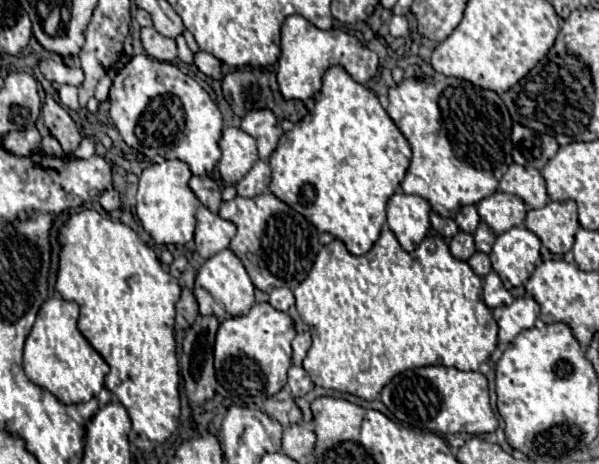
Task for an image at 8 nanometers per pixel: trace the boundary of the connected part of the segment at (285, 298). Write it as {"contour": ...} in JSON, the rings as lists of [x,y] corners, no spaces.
{"contour":[[[274,288],[270,292],[270,300],[268,300],[276,310],[286,312],[292,304],[294,304],[294,294],[288,288]]]}

